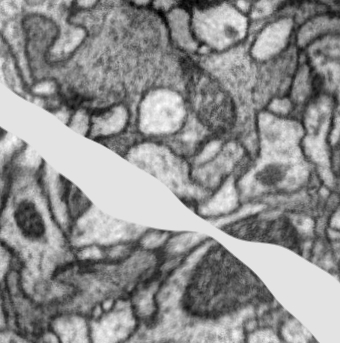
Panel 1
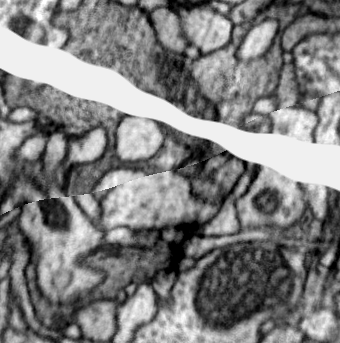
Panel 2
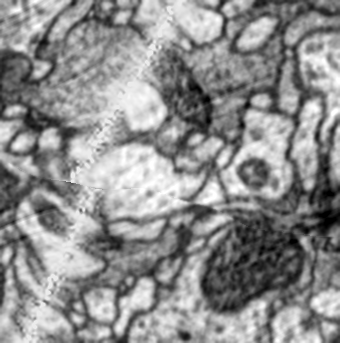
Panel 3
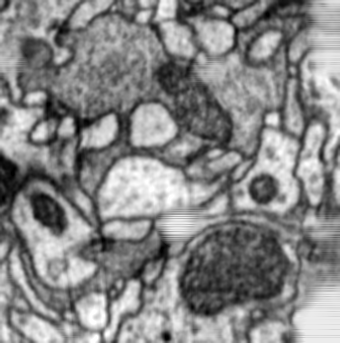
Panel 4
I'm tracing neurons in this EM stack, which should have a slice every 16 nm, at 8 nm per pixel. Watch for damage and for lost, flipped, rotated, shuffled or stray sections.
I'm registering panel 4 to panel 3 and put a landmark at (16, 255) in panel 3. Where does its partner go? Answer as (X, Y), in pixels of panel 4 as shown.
(10, 251)

